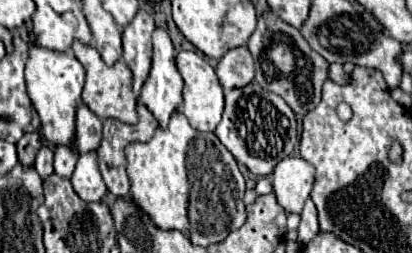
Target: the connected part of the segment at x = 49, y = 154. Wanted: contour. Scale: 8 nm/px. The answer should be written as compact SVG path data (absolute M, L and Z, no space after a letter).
M41 147L35 159L35 169L43 181L53 175L53 149L51 147Z

